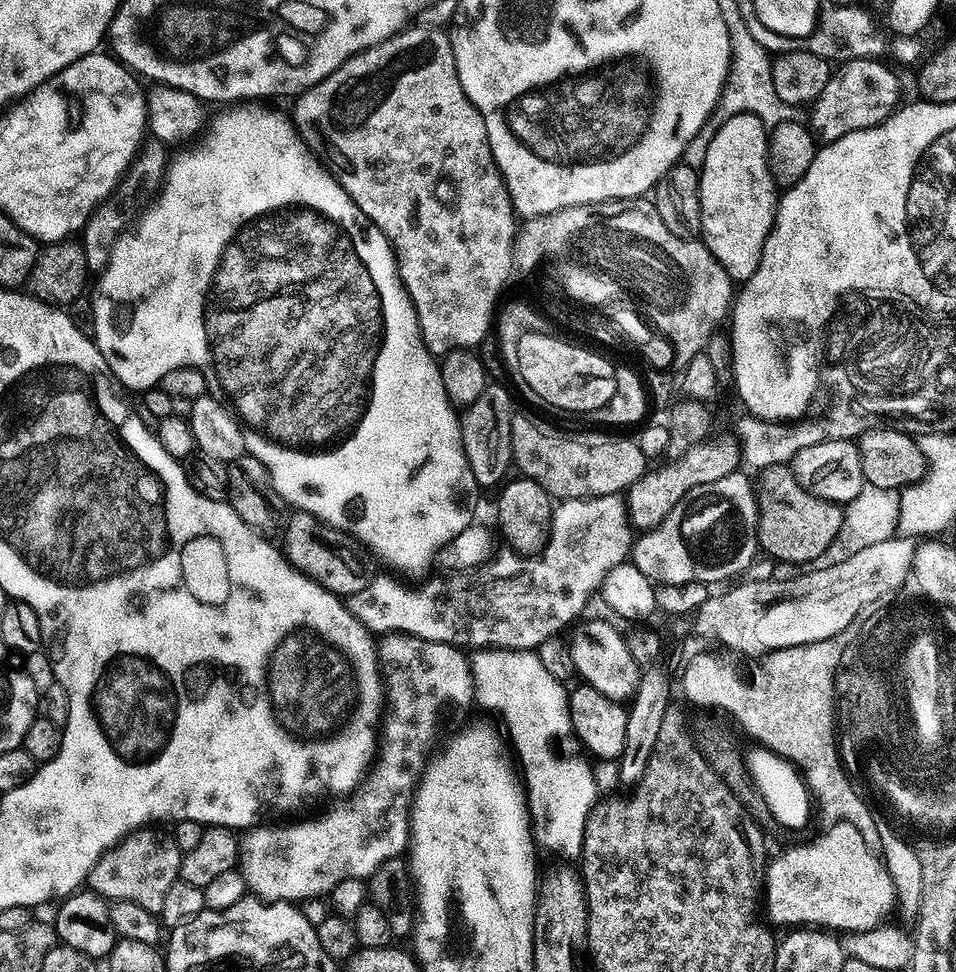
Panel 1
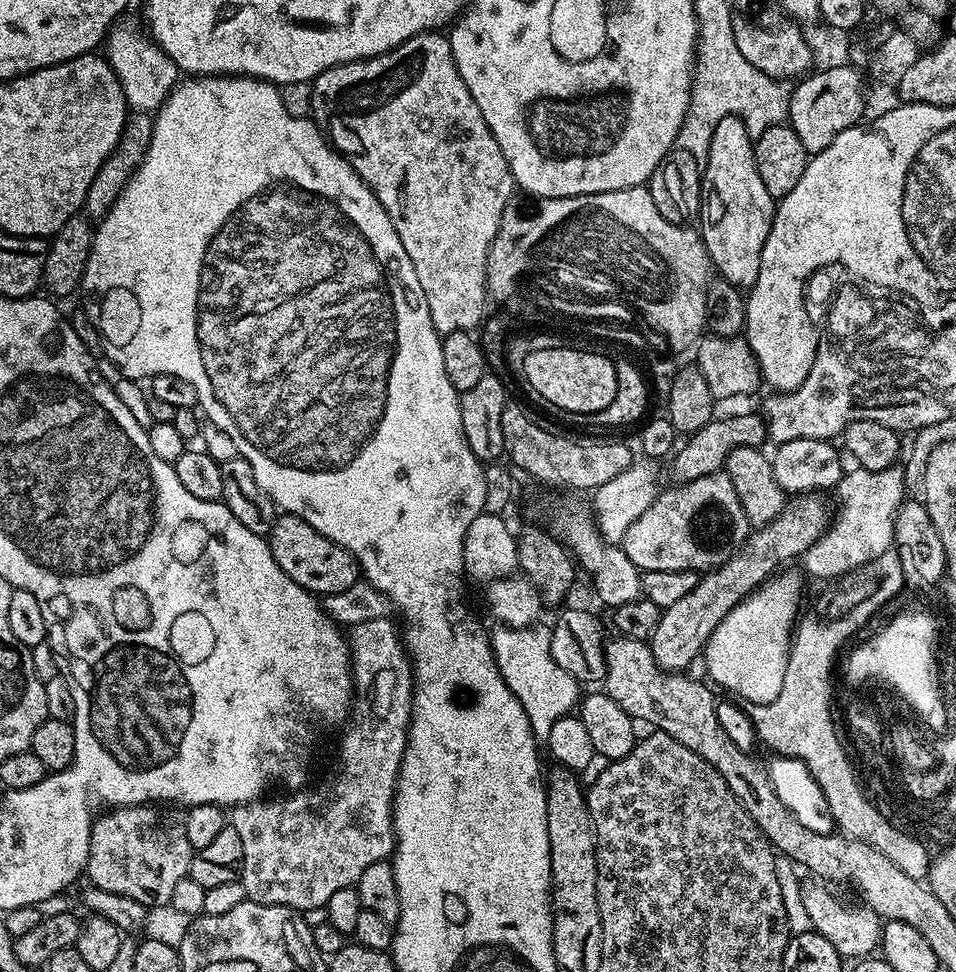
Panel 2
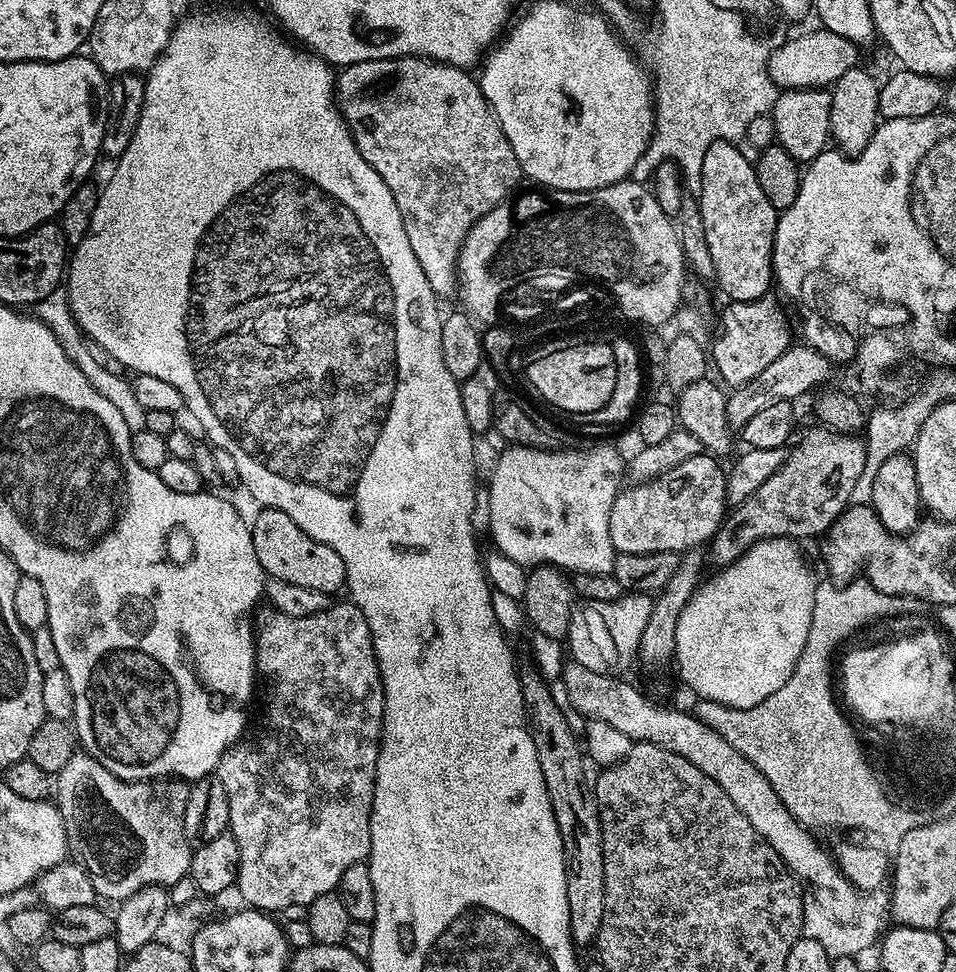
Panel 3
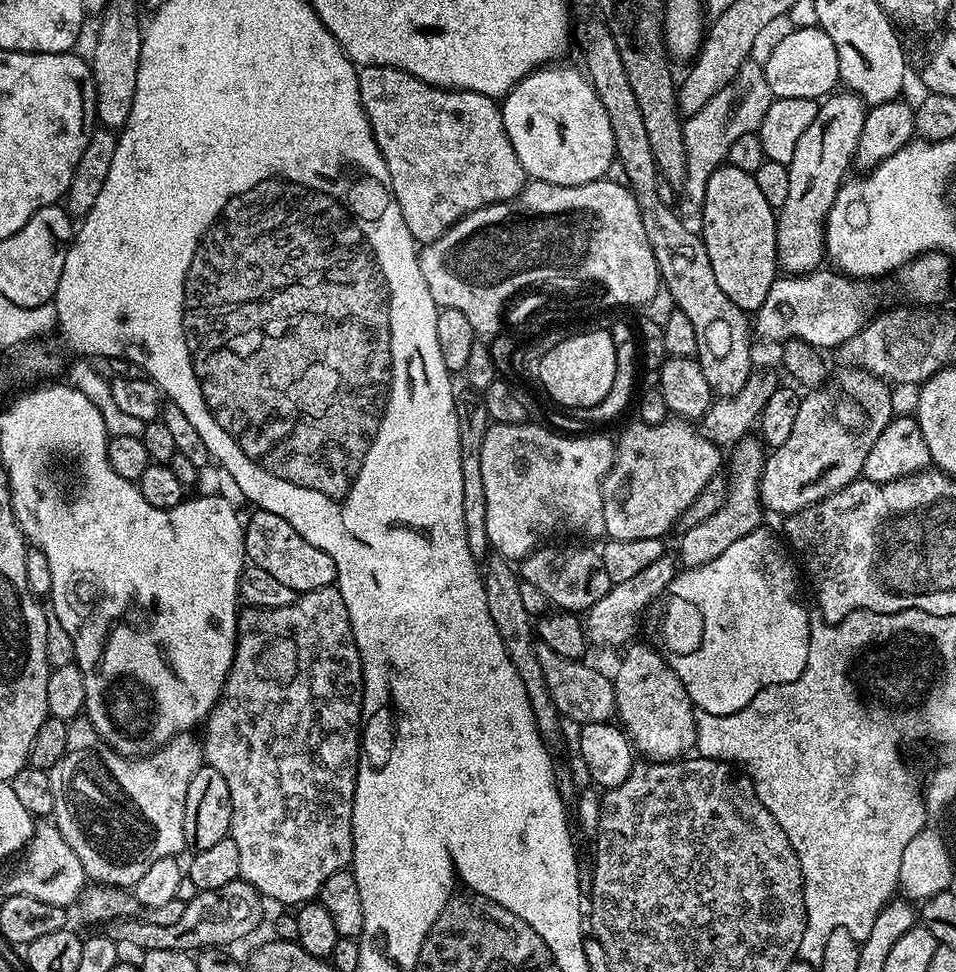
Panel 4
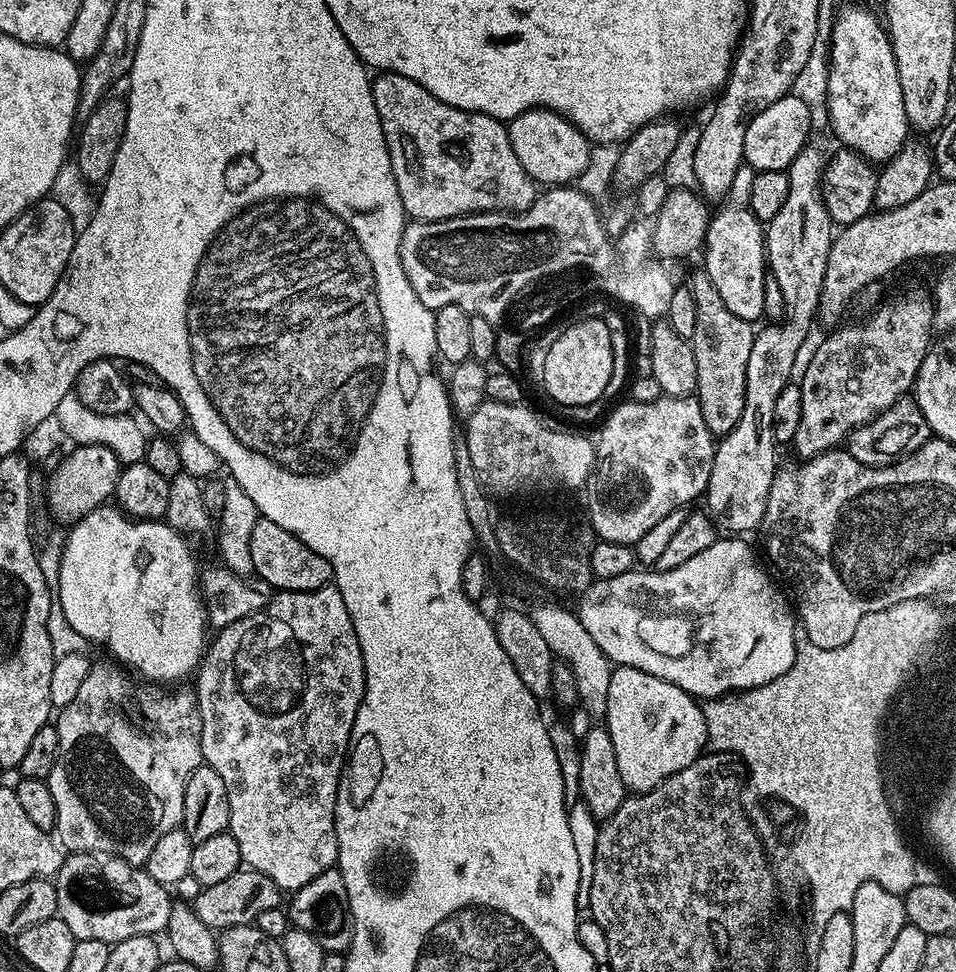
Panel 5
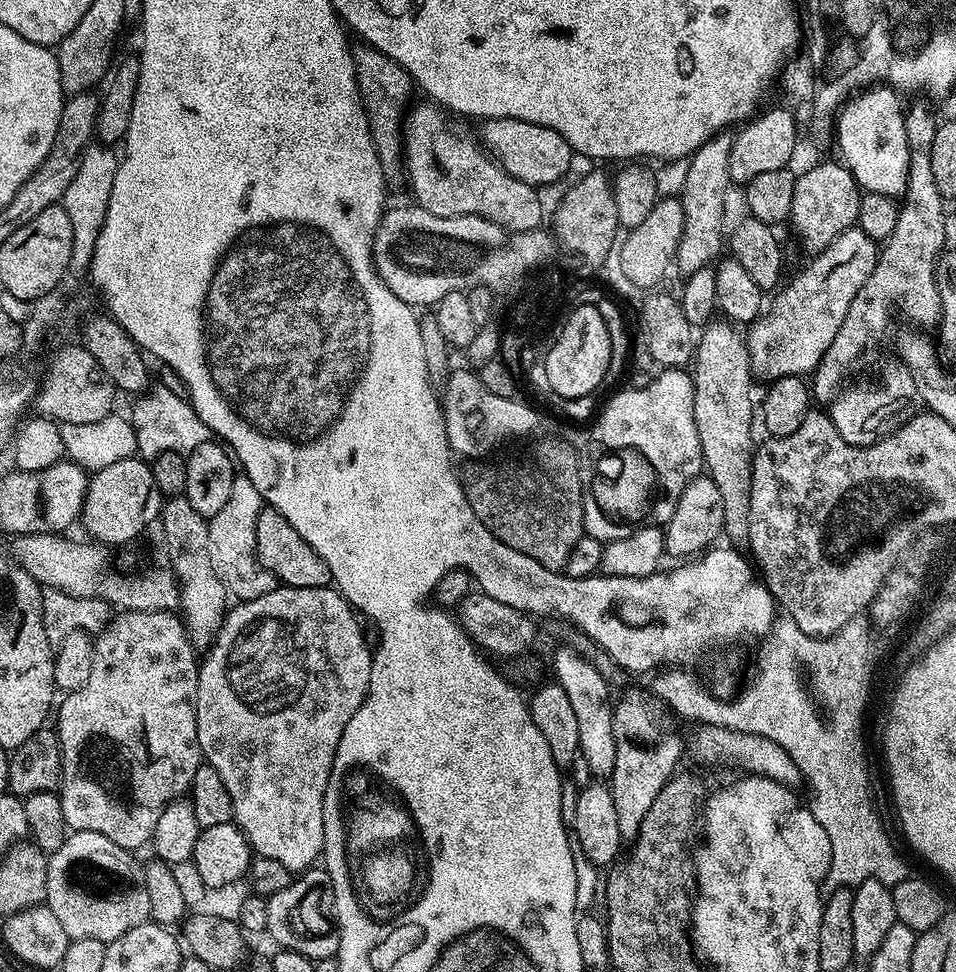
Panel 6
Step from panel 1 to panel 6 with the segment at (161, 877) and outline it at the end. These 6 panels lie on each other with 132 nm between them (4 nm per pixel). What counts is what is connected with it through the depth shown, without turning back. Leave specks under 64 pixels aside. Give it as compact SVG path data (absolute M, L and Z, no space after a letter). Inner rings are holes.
M175 611L171 612L126 612L113 615L107 626L98 633L94 640L94 663L90 666L90 678L78 690L67 693L64 701L59 701L58 711L54 716L56 736L60 739L60 786L58 795L62 802L62 818L66 818L72 832L93 832L102 834L102 838L110 838L118 846L129 850L137 850L149 843L154 834L154 826L158 826L158 818L162 810L174 800L179 800L192 787L194 770L202 763L198 746L198 722L196 721L196 691L198 690L197 649L192 647L184 622Z

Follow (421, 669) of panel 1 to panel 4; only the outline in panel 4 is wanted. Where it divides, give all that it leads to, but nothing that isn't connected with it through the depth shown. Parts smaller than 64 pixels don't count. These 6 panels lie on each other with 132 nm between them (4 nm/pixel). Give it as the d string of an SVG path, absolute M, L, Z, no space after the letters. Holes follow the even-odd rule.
M333 586L323 588L322 590L314 590L297 595L296 601L290 606L282 606L281 608L254 608L245 607L239 613L236 622L236 649L234 650L234 662L230 666L230 674L224 683L222 694L218 698L218 702L212 707L212 713L208 716L206 723L203 725L202 743L204 746L204 758L207 767L218 770L218 774L222 774L222 778L226 778L226 786L230 786L230 802L232 803L232 841L238 846L238 866L240 867L240 879L244 880L250 886L254 886L259 890L261 897L265 901L277 900L280 904L292 904L291 906L303 906L309 902L315 901L319 897L322 886L326 882L326 878L330 878L330 874L335 872L343 872L352 863L352 847L354 846L354 834L352 833L352 819L354 818L354 786L356 785L356 775L358 774L358 766L360 765L360 738L362 735L362 713L364 711L364 675L362 674L362 662L358 654L358 646L354 642L354 630L350 622L350 614L346 614L346 602L342 602L342 594L340 589Z

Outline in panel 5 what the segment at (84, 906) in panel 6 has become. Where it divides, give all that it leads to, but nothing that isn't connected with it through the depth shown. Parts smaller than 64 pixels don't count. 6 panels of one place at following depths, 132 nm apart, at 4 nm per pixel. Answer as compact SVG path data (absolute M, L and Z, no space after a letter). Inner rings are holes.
M74 852L65 855L64 864L56 872L54 883L58 894L56 916L66 922L66 926L70 926L70 934L74 934L76 941L94 938L111 946L135 936L155 937L156 932L163 933L170 922L170 910L174 900L169 889L154 882L154 878L150 878L150 874L143 867L128 864L117 856L105 852Z

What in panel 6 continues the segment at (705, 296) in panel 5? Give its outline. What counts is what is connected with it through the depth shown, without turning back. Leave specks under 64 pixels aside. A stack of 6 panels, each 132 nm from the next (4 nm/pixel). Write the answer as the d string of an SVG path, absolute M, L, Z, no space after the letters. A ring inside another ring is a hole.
M713 319L699 333L694 357L695 368L694 426L698 426L698 442L702 446L706 475L714 482L714 486L718 486L718 494L722 494L722 536L731 547L744 550L748 548L750 538L750 486L754 455L754 373L745 333L727 319Z

